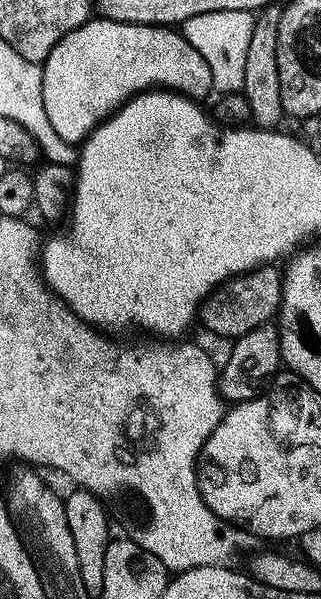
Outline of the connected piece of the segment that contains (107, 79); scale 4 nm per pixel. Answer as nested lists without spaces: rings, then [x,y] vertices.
[[[93,17],[62,37],[50,57],[44,60],[42,70],[42,101],[46,105],[46,117],[50,117],[54,133],[73,145],[83,144],[96,126],[142,91],[167,89],[197,101],[204,101],[214,91],[210,65],[206,65],[202,53],[198,53],[198,49],[194,49],[179,30],[168,25],[123,23],[103,17]]]

